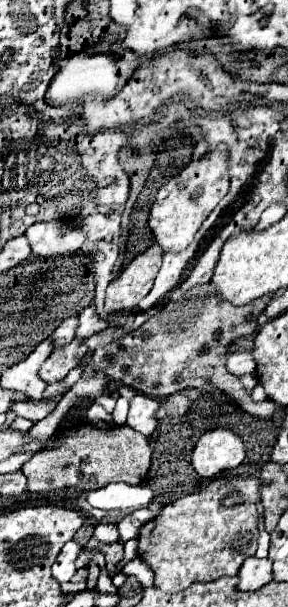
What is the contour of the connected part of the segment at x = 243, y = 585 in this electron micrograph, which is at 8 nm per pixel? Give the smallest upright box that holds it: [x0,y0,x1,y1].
[236,557,272,591]

